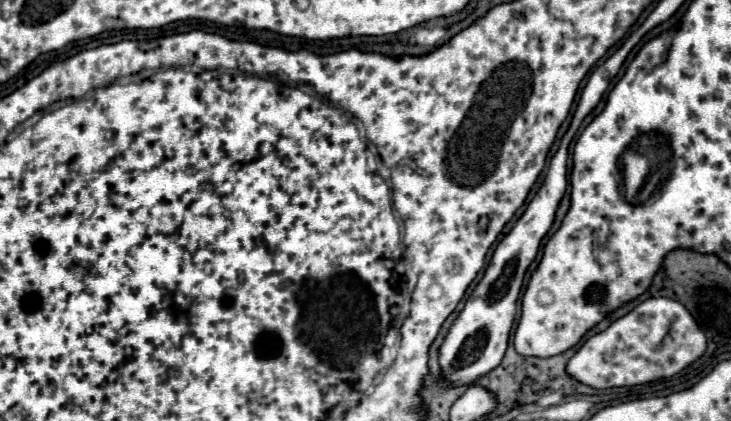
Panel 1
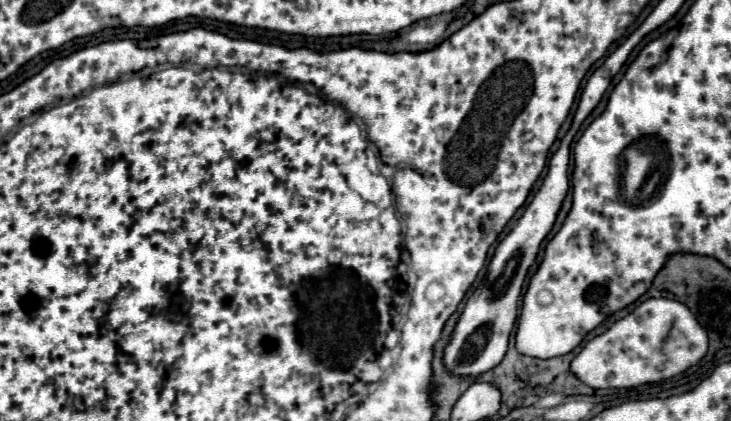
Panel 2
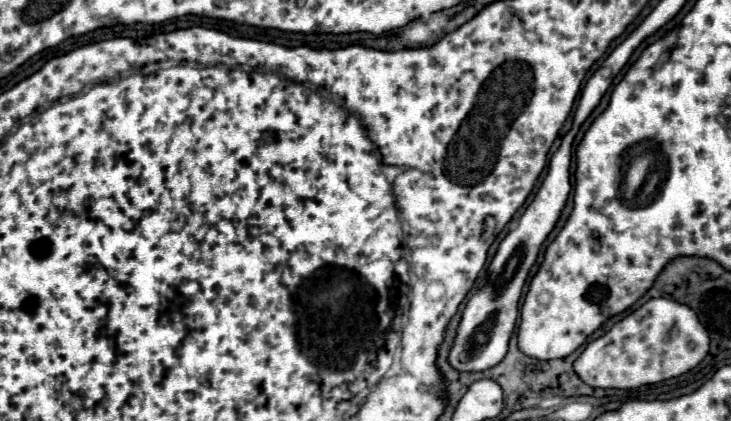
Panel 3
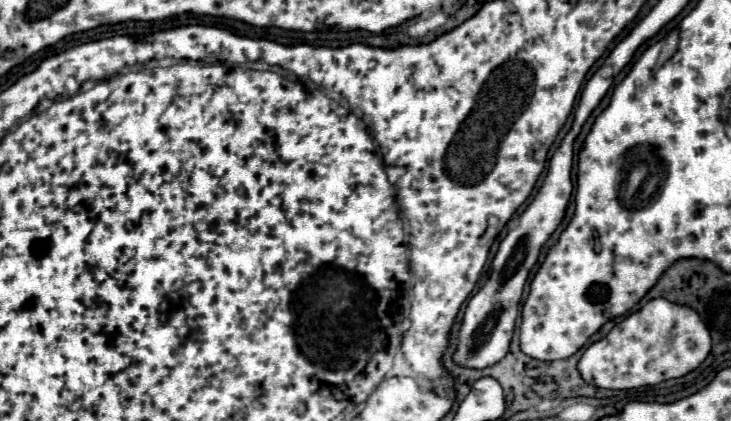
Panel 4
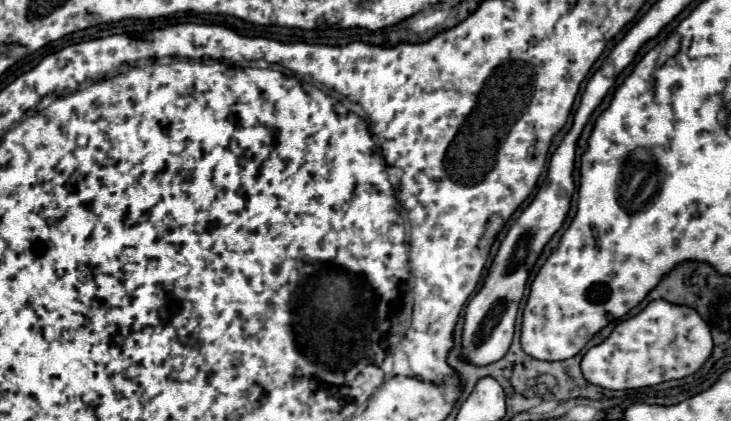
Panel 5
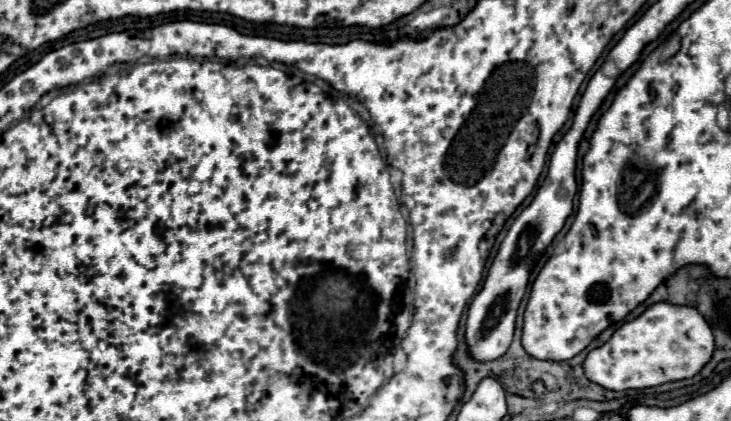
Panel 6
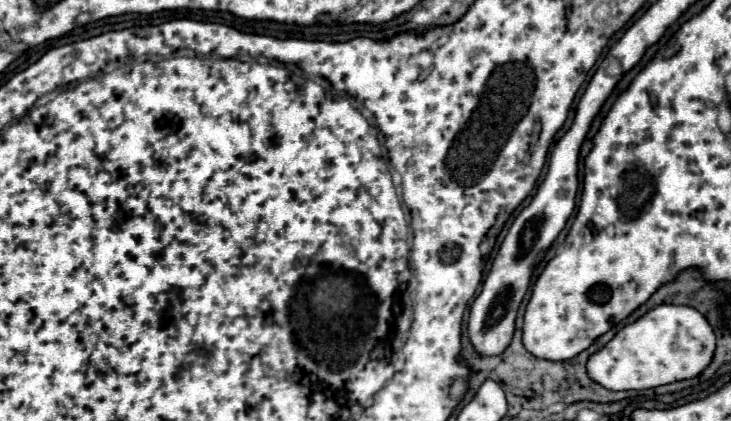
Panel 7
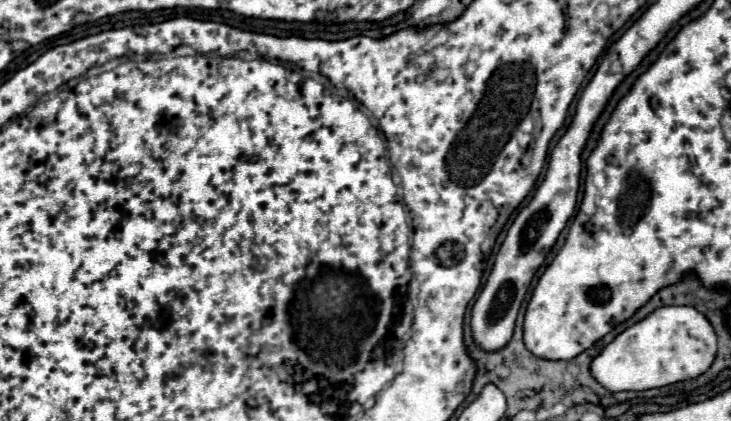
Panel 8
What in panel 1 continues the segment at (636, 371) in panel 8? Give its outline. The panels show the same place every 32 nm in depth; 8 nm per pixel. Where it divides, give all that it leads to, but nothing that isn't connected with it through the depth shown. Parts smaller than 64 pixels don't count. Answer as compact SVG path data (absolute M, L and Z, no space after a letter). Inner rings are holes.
M648 298L632 312L612 322L604 332L588 338L572 356L566 370L592 388L638 386L670 378L706 352L706 336L684 304L668 298Z

